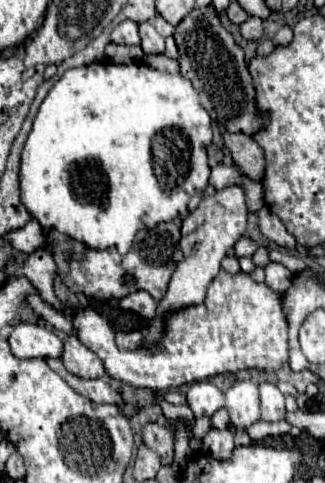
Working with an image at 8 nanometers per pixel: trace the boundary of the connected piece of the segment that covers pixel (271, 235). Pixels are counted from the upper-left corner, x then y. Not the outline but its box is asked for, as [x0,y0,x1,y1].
[260,206,297,250]

